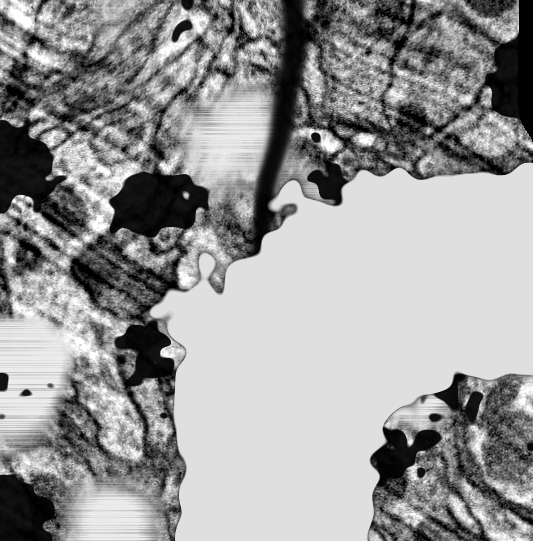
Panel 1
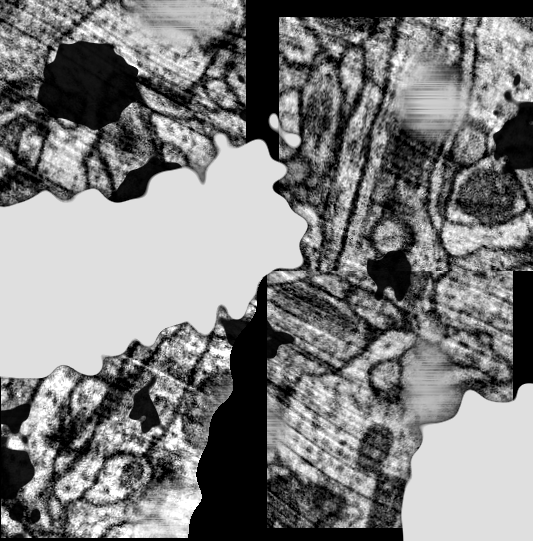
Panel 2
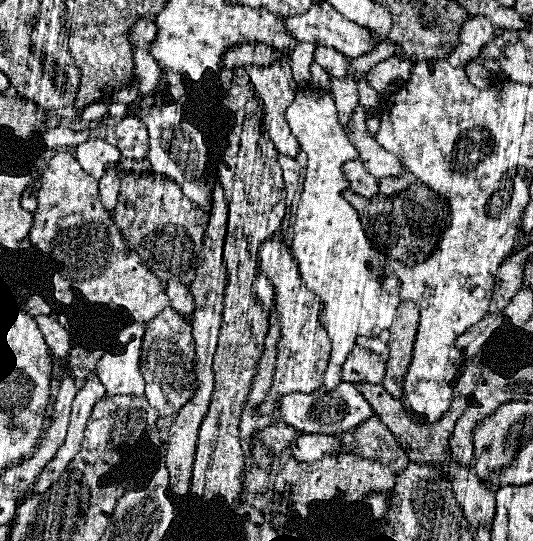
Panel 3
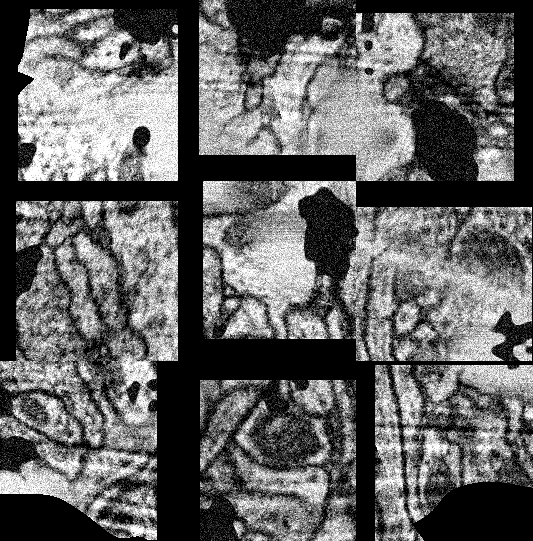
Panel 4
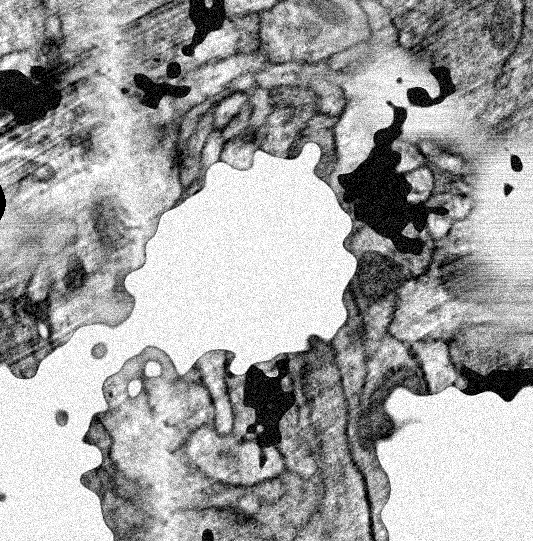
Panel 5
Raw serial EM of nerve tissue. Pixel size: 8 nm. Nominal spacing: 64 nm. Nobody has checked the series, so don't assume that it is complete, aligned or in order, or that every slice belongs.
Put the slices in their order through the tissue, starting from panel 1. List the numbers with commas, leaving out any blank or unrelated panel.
1, 5, 3, 4, 2

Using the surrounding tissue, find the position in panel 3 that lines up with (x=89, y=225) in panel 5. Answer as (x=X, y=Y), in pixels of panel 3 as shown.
(x=489, y=162)

